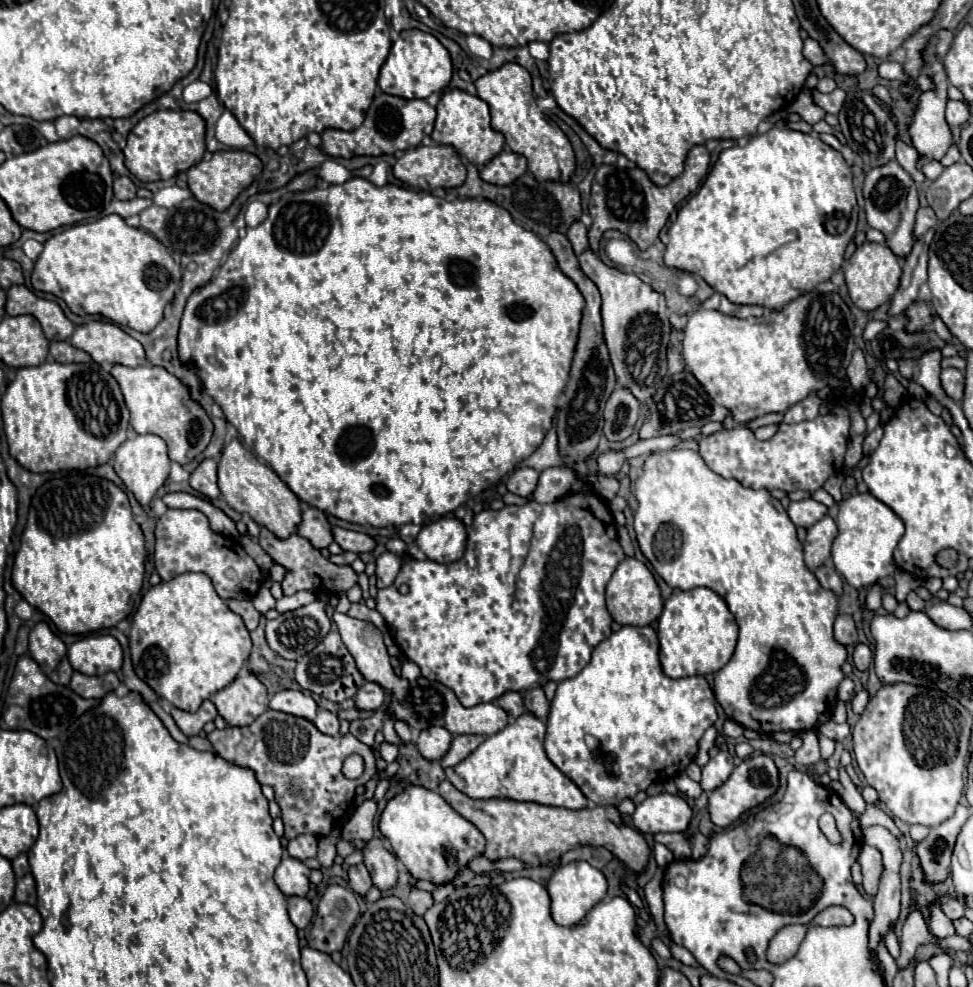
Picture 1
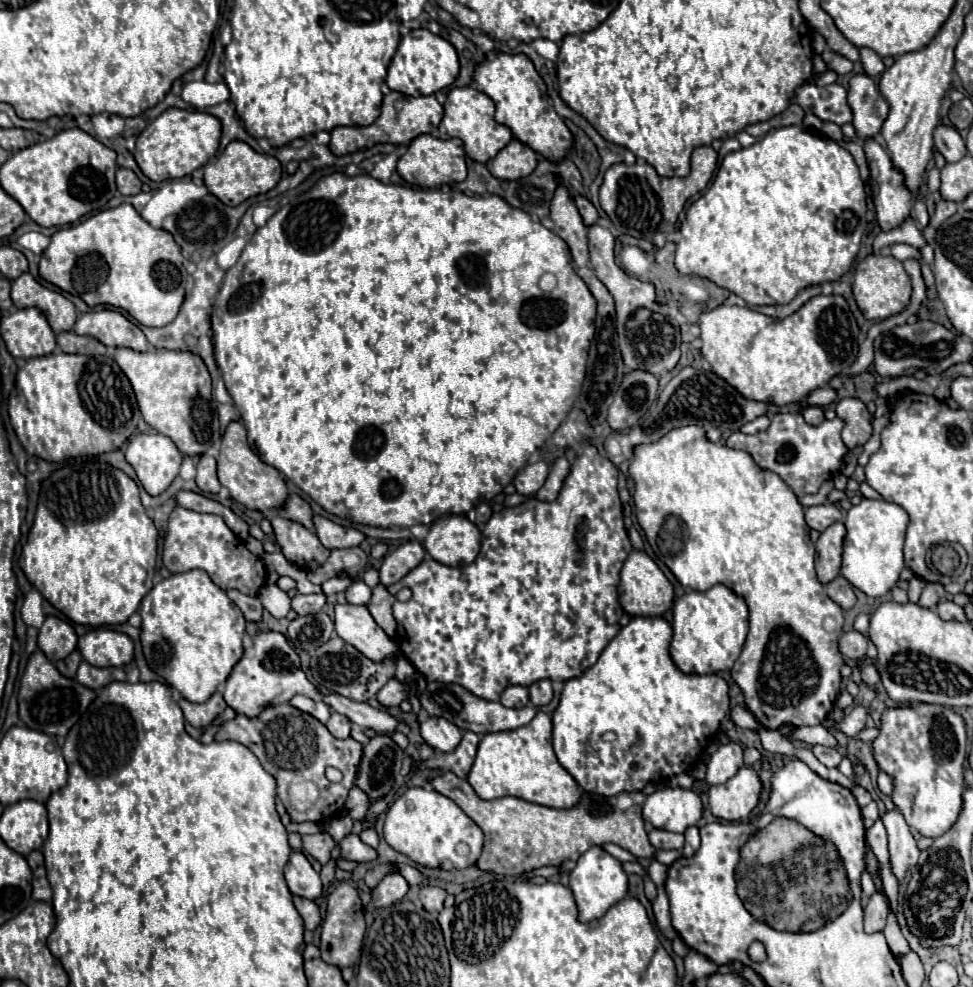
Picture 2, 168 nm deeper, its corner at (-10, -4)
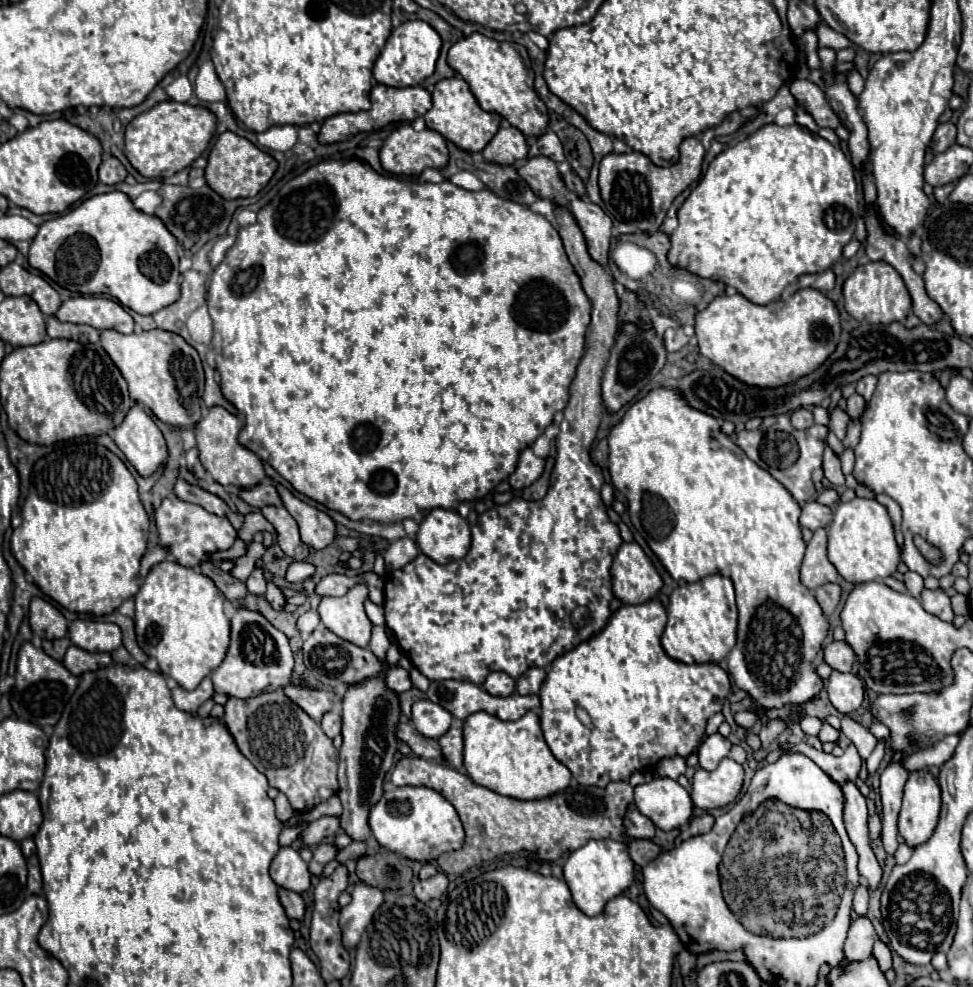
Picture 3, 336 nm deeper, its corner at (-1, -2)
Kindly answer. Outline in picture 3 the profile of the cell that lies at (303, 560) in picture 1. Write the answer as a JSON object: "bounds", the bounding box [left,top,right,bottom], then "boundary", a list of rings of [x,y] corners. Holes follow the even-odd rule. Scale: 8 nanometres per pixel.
{"bounds":[262,506,310,560],"boundary":[[[274,506],[262,508],[262,514],[276,528],[278,546],[282,548],[282,552],[292,560],[306,560],[310,554],[310,546],[302,542],[296,520],[284,508],[274,508]]]}

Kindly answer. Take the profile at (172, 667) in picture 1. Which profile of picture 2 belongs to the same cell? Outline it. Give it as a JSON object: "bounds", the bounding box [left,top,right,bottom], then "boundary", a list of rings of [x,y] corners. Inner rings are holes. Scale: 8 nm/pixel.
{"bounds":[139,570,245,702],"boundary":[[[189,570],[171,574],[163,578],[153,590],[141,600],[139,614],[143,618],[141,624],[141,644],[143,654],[153,672],[165,678],[167,684],[175,686],[189,702],[205,702],[231,674],[231,668],[239,662],[243,654],[243,634],[245,634],[245,618],[241,610],[227,598],[225,590],[221,590],[203,570]]]}

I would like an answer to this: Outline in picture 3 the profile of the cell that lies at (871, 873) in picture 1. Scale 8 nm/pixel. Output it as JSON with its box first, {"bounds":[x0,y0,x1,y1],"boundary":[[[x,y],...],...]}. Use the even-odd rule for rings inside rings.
{"bounds":[844,916,876,962],"boundary":[[[856,916],[850,924],[848,938],[844,944],[846,962],[848,960],[862,960],[872,954],[872,946],[876,940],[876,930],[868,916]]]}

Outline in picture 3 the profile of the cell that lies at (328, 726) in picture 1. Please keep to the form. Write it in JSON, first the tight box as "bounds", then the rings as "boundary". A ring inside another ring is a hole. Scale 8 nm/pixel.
{"bounds":[320,710,342,738],"boundary":[[[330,710],[330,712],[324,714],[324,718],[322,718],[320,724],[322,724],[324,734],[330,736],[330,738],[334,738],[334,736],[338,736],[340,730],[342,730],[342,714],[340,714],[338,710]]]}

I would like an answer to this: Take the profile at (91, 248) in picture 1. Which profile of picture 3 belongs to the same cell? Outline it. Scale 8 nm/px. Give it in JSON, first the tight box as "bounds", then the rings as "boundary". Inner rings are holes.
{"bounds":[28,192,180,316],"boundary":[[[108,192],[98,194],[70,212],[48,220],[40,226],[38,234],[34,236],[28,252],[28,262],[32,268],[46,274],[50,280],[58,282],[62,288],[68,288],[70,292],[78,294],[110,294],[110,298],[118,300],[122,306],[142,314],[150,316],[170,304],[174,304],[180,298],[180,272],[178,272],[178,242],[176,238],[166,230],[160,218],[142,214],[134,208],[130,198],[122,192]],[[88,270],[90,276],[82,278],[80,272]]]}

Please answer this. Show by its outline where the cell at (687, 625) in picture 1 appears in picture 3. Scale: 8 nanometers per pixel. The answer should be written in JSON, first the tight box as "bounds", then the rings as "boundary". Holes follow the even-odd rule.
{"bounds":[662,576,738,664],"boundary":[[[706,576],[692,584],[680,584],[670,594],[668,624],[662,634],[662,648],[672,660],[684,664],[718,664],[736,644],[738,608],[730,578]]]}

